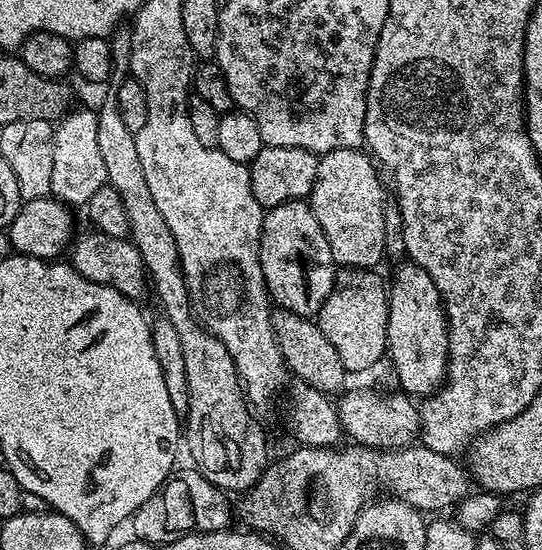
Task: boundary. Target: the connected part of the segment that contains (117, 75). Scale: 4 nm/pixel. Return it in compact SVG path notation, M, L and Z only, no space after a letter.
M127 27L118 28L110 36L112 69L105 89L109 96L102 101L97 111L97 124L99 125L99 153L103 157L103 165L107 165L108 186L113 187L123 201L123 209L127 213L127 225L129 226L128 238L139 249L140 256L145 263L146 274L150 284L155 285L158 299L163 305L163 315L171 321L176 333L182 342L183 359L186 362L187 387L188 387L188 409L183 419L183 441L189 451L194 463L194 468L201 475L207 477L212 484L221 490L232 493L243 493L257 483L259 477L265 471L269 463L267 457L267 439L260 423L253 417L254 412L244 394L244 387L235 369L233 355L225 345L214 335L206 331L196 320L189 304L189 291L186 282L183 281L181 262L178 260L178 246L163 218L163 213L156 208L154 198L151 197L151 189L148 188L147 179L143 174L143 164L139 161L139 149L137 148L137 137L135 132L123 125L121 111L117 108L116 93L122 88L123 81L130 78L131 57L131 29Z

